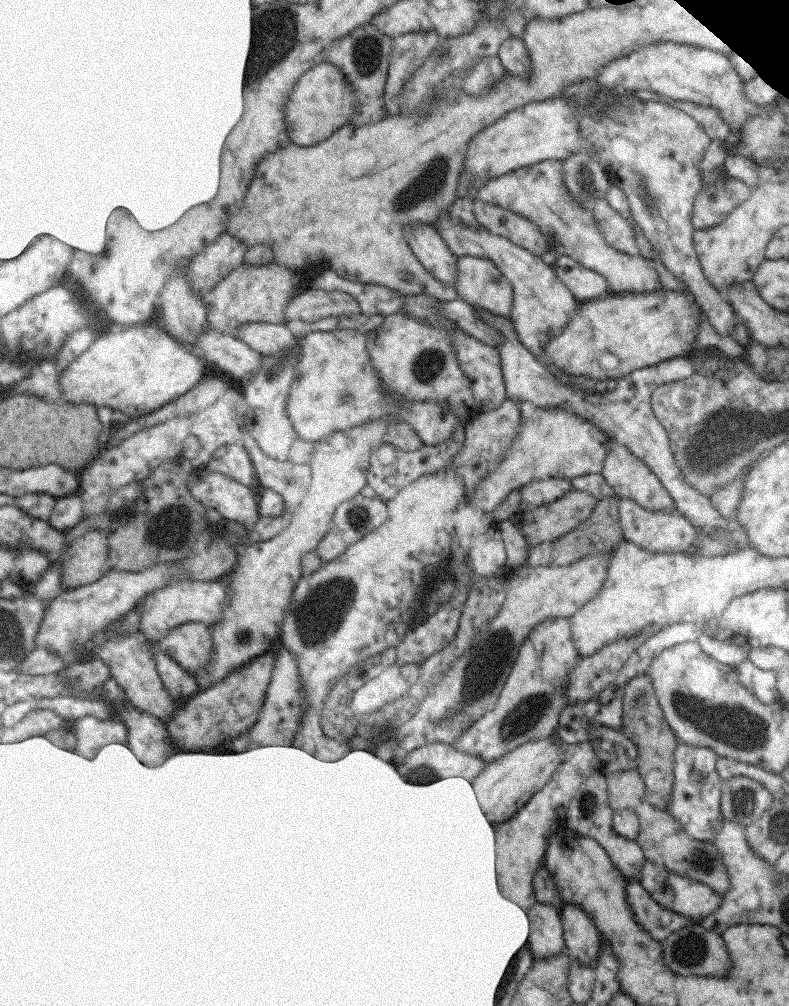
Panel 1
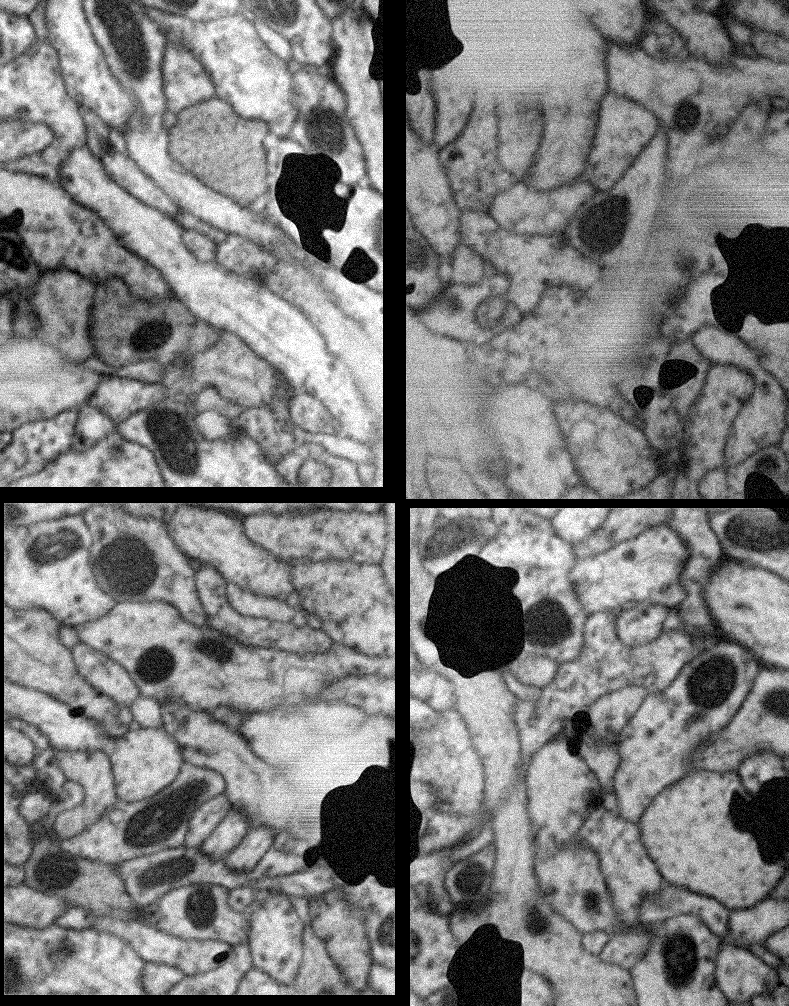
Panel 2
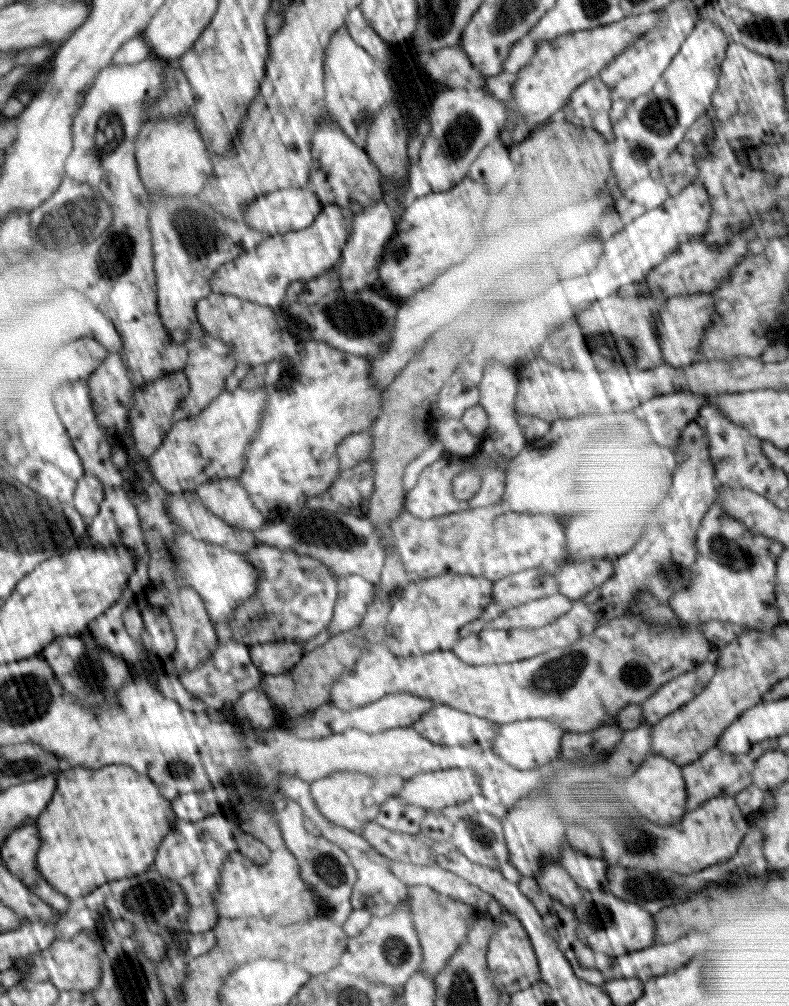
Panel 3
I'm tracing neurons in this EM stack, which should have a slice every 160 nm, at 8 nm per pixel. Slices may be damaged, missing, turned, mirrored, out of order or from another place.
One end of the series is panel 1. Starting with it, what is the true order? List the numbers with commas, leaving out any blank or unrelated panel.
1, 3, 2

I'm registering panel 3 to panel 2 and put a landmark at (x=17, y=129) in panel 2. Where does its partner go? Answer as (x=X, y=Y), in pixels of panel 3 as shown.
(x=759, y=145)

